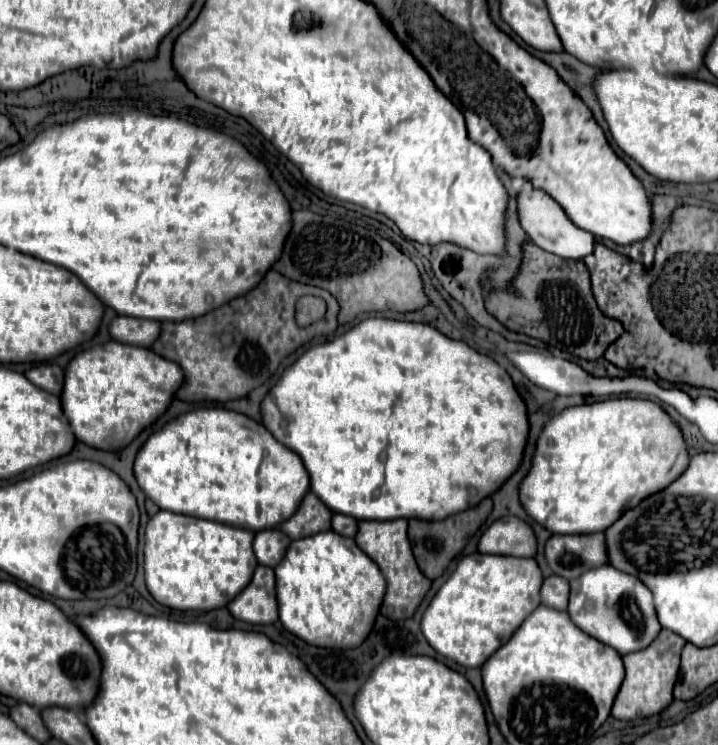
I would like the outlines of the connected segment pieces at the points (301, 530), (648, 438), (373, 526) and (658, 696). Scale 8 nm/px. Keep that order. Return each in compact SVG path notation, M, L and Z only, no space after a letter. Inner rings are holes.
M306 492L298 510L278 528L286 532L290 540L296 540L302 536L312 536L314 532L330 530L330 518L332 518L332 510L326 508L326 504L322 504L318 496L314 496L314 492Z
M620 398L566 408L540 430L530 472L518 486L526 514L552 534L604 532L622 512L666 488L688 466L678 426L650 400Z
M404 518L386 520L386 522L360 520L358 532L354 536L356 544L380 566L380 570L386 578L386 594L384 594L382 606L380 606L380 614L382 616L398 616L398 620L410 618L430 588L430 580L416 566L406 528L408 528L408 522ZM410 558L412 558L412 580L410 580Z
M660 630L658 638L638 650L622 656L626 676L624 682L618 690L618 696L612 706L612 716L618 720L634 720L634 718L646 718L652 714L662 712L670 702L672 702L672 688L678 676L678 666L680 666L680 650L686 642L680 636L674 636L670 630Z

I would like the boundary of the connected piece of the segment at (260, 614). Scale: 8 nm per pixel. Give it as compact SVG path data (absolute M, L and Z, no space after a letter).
M256 566L250 584L228 602L234 618L250 624L272 624L278 618L274 596L274 570Z

